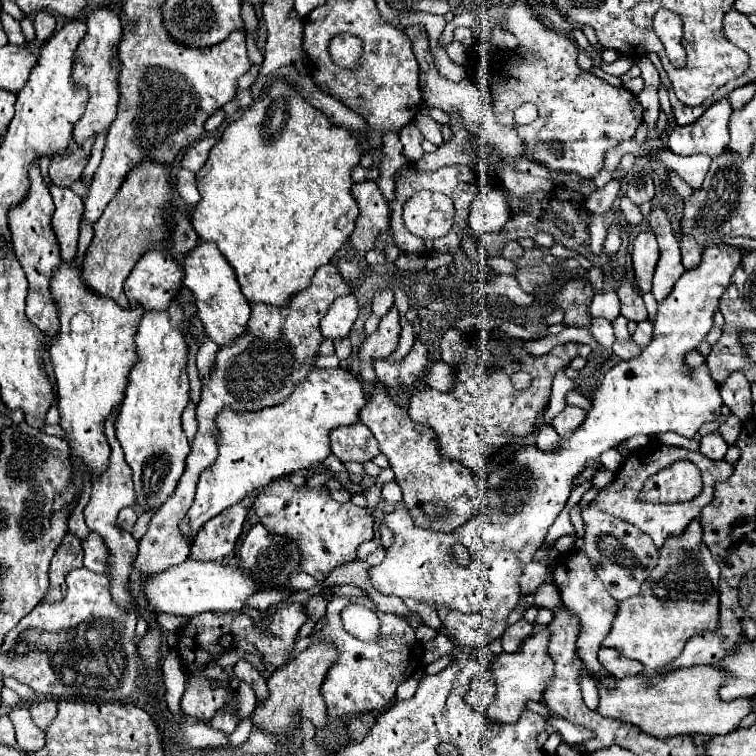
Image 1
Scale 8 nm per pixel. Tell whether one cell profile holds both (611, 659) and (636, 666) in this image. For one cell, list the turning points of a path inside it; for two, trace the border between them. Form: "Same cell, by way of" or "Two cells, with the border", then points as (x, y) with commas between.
Same cell, by way of (623, 665)

